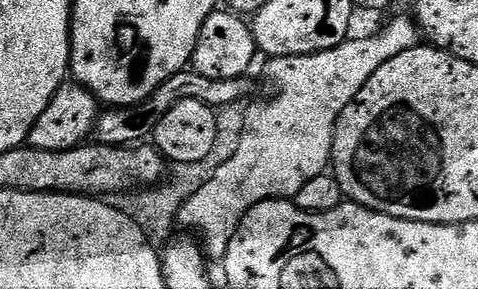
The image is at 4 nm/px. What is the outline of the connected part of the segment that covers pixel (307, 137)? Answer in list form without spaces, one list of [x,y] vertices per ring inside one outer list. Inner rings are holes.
[[[414,17],[395,18],[380,34],[371,34],[368,38],[348,37],[347,41],[316,54],[301,56],[281,56],[270,59],[266,64],[267,78],[279,91],[264,102],[252,101],[244,112],[244,131],[237,152],[208,176],[201,188],[185,199],[179,210],[178,225],[188,226],[197,235],[203,253],[208,259],[219,260],[227,253],[229,244],[245,215],[257,204],[272,200],[291,200],[313,176],[324,173],[331,161],[335,125],[352,100],[365,88],[369,76],[381,68],[393,56],[401,56],[401,52],[409,52],[420,45],[421,31]]]

